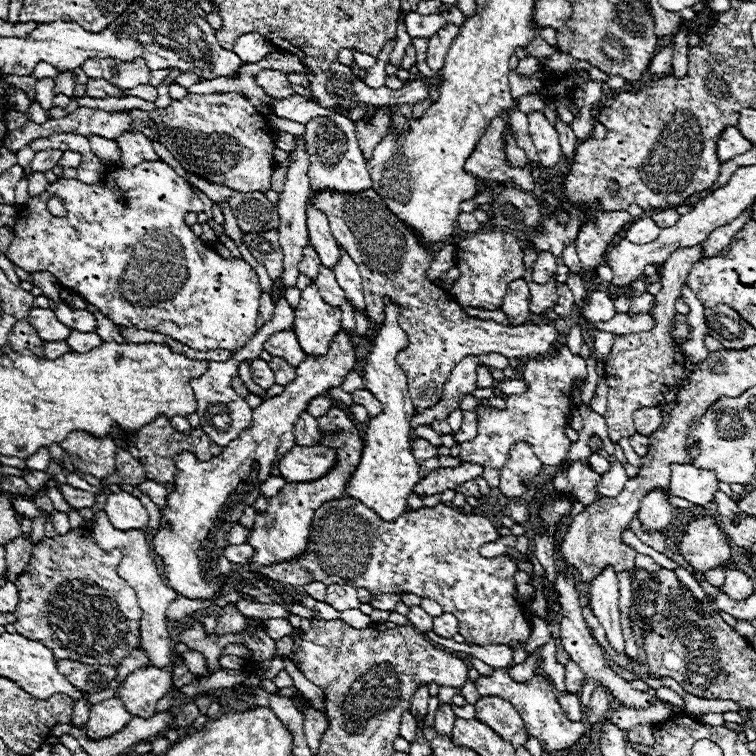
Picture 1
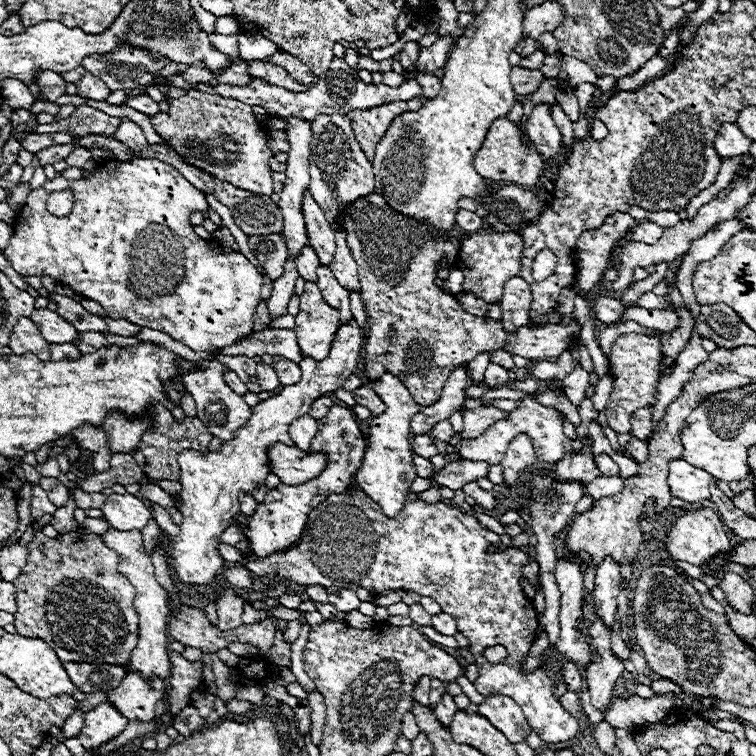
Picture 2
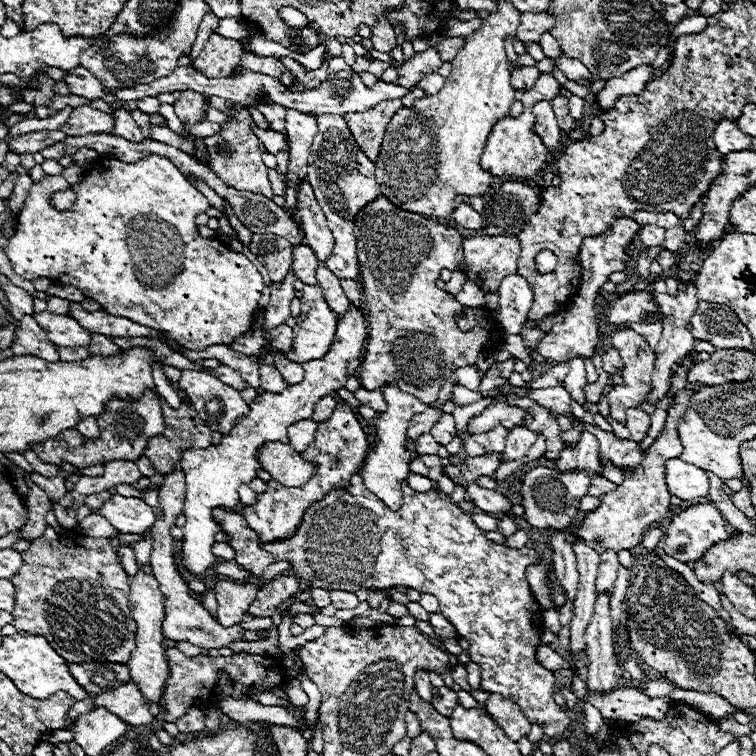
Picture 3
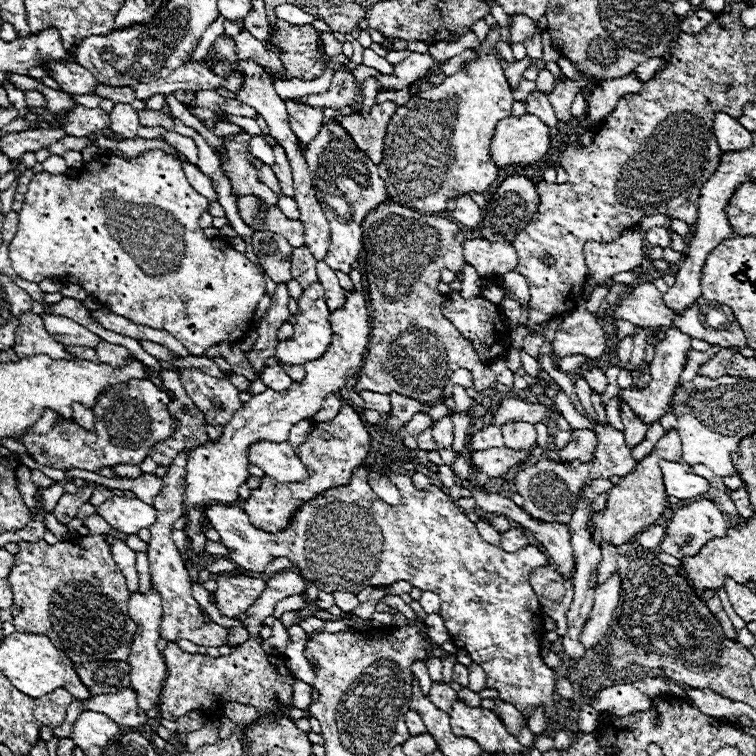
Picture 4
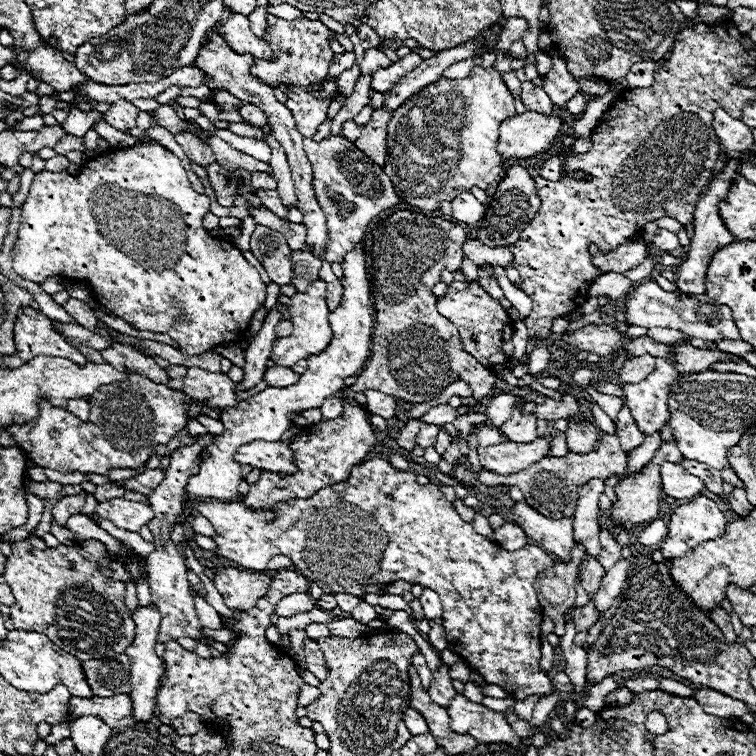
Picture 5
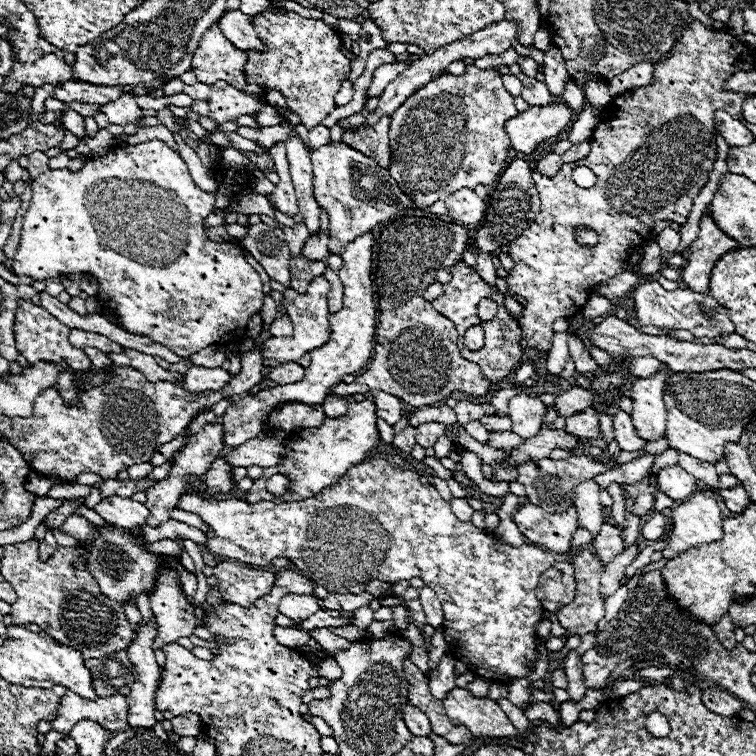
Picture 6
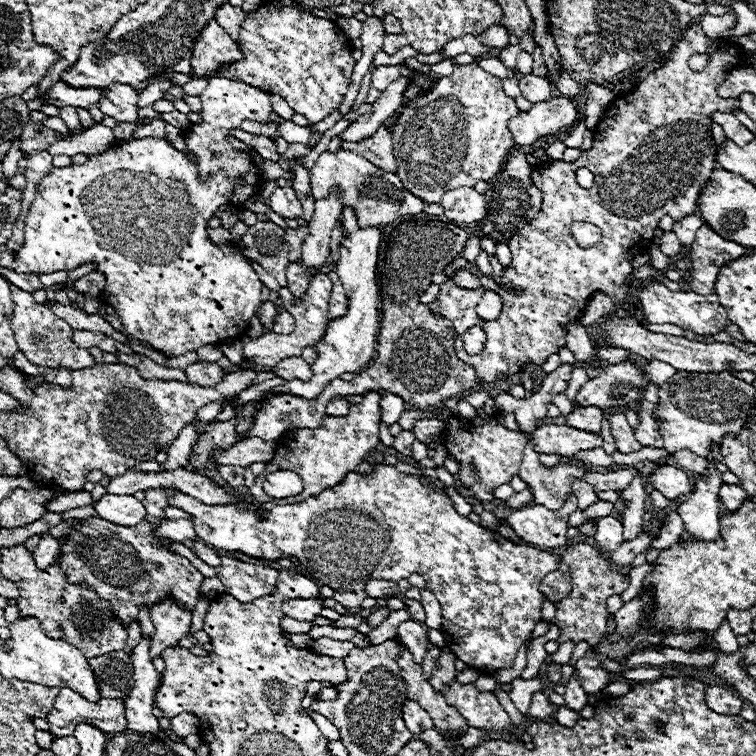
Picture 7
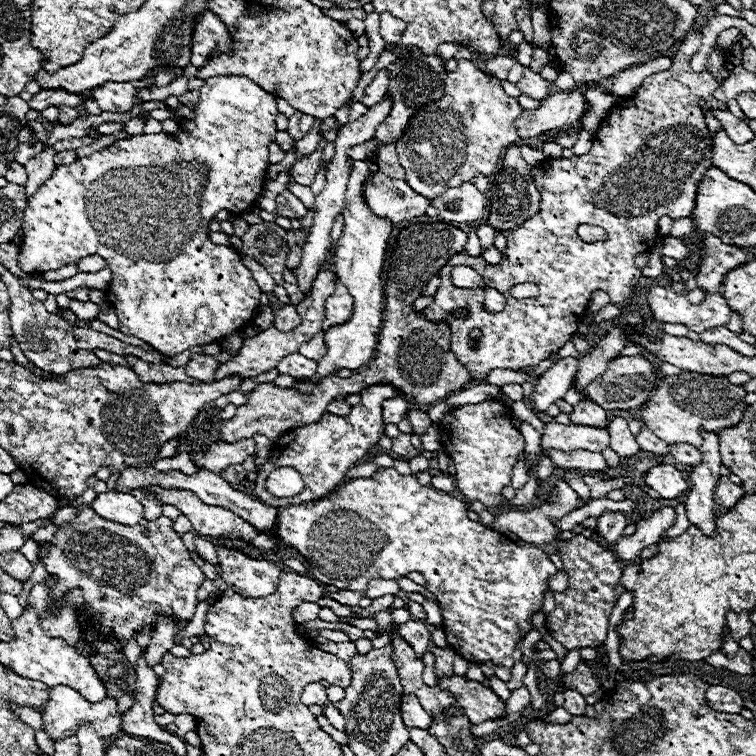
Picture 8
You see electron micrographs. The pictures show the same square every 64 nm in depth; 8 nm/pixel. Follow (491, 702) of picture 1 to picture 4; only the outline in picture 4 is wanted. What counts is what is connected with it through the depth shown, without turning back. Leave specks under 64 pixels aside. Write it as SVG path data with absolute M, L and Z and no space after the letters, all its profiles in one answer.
M494 698L494 708L492 708L492 712L504 722L504 726L506 726L506 730L510 732L510 734L514 734L514 736L518 736L520 734L520 730L522 730L522 726L526 726L528 722L526 722L526 718L520 714L520 710L516 708L516 706L512 706L510 702L504 702L504 700L500 700L500 698Z

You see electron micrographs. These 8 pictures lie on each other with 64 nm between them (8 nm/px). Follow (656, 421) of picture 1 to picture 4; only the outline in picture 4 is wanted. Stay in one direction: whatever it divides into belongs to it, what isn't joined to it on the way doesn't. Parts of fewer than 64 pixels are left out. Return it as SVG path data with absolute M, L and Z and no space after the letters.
M622 406L622 414L620 414L622 422L624 422L624 438L628 446L636 446L638 442L642 442L642 438L646 436L648 426L634 414L634 410L630 406Z

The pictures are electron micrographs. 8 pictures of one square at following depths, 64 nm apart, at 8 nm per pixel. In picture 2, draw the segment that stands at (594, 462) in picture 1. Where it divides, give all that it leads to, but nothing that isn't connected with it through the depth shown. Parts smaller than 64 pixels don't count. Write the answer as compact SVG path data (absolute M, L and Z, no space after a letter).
M598 454L596 456L596 466L602 474L608 474L608 472L614 472L618 474L618 464L608 456L608 454Z

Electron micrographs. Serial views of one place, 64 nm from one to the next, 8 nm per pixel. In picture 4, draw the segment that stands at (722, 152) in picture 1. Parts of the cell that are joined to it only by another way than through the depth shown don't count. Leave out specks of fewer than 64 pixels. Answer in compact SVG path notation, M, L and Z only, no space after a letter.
M716 114L714 134L722 152L732 152L732 150L736 152L736 150L746 150L752 146L752 134L726 114Z

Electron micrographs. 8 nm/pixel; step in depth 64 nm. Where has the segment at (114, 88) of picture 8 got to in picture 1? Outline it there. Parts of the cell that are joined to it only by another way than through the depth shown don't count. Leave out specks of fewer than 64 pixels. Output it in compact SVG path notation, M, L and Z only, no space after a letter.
M124 132L116 142L122 150L122 158L120 158L122 168L134 168L140 162L160 160L158 154L154 152L152 142L146 140L140 132Z

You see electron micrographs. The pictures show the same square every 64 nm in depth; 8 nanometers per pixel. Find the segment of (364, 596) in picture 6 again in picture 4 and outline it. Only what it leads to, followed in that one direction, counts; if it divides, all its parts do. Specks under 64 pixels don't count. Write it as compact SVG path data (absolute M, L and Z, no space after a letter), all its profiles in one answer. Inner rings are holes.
M332 592L332 598L334 598L334 604L342 612L350 612L350 610L354 610L360 604L358 598L354 594L350 594L350 592ZM385 595L380 602L386 603L389 607L397 609L409 620L415 619L416 615L413 610L398 595Z

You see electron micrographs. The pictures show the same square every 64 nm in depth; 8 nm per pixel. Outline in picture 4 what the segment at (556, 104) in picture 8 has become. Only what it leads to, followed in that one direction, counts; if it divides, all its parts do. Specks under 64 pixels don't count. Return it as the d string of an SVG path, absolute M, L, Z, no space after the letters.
M534 114L500 120L490 142L490 158L502 170L506 166L526 168L538 164L550 148L548 128Z

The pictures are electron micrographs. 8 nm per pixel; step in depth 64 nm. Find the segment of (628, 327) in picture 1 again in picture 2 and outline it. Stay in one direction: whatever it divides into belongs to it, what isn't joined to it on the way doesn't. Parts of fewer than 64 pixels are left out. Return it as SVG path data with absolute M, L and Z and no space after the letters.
M630 308L630 312L624 312L622 318L618 322L612 322L612 324L606 324L606 326L618 326L618 324L624 324L624 322L636 322L644 328L654 328L654 330L660 330L660 332L674 332L678 328L678 314L674 312L660 312L660 310L642 310L642 308Z

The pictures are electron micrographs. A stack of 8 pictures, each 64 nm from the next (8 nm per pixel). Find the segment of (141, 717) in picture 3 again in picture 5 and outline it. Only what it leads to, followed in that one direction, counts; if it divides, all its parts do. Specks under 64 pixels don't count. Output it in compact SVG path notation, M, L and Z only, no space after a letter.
M116 694L108 698L102 698L102 696L74 698L72 696L68 704L68 712L74 714L74 718L80 718L82 714L100 714L100 718L106 720L108 726L114 726L118 732L138 724L132 716L130 694Z

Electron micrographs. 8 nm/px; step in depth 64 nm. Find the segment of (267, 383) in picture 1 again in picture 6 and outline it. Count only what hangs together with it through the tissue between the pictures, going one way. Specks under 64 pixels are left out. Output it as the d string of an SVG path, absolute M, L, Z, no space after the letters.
M288 362L286 366L274 366L270 368L270 374L268 374L268 380L272 380L274 384L278 386L284 386L284 384L292 384L292 382L298 382L302 376L304 376L304 368L296 362Z

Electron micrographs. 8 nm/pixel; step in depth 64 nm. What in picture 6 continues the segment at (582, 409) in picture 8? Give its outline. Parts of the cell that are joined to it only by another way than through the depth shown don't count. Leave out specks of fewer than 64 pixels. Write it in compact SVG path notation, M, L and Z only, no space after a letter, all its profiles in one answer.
M588 408L584 412L578 412L578 414L570 416L570 418L566 418L566 432L574 434L576 438L580 438L588 446L600 442L602 434L600 434L596 410Z

